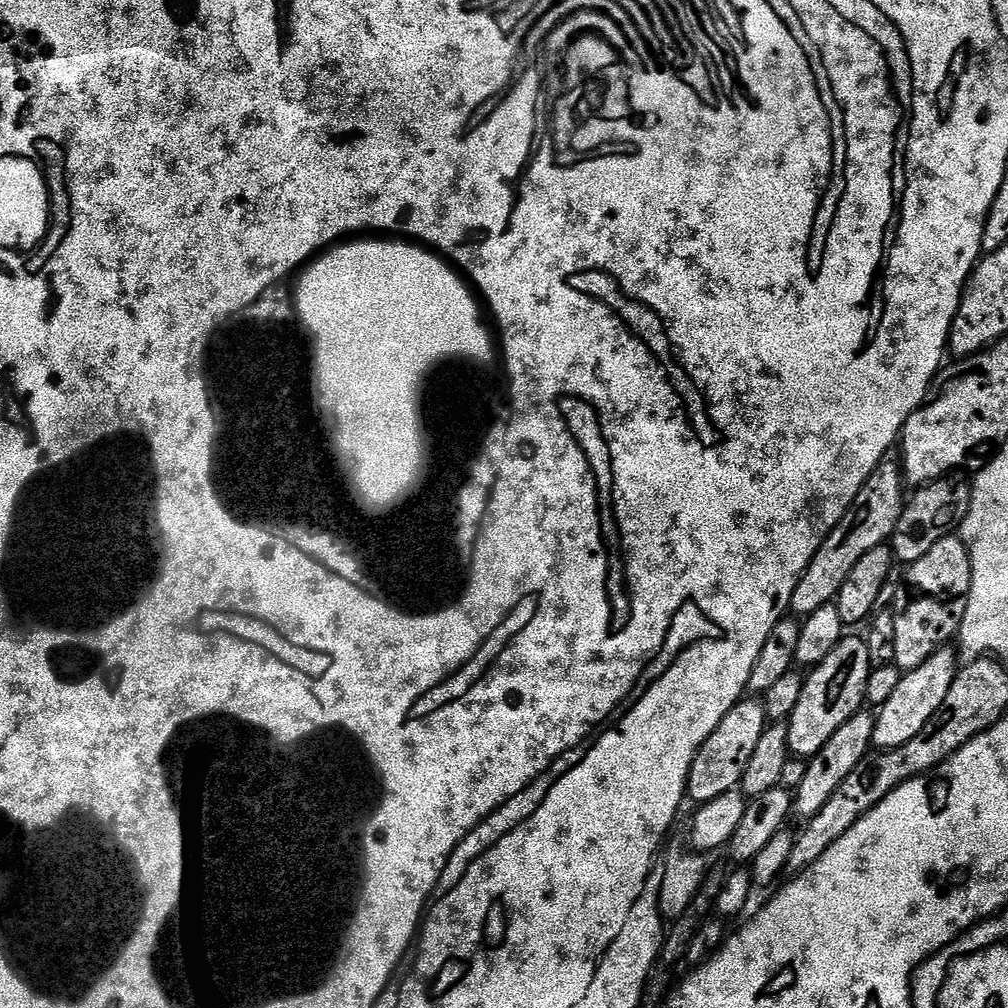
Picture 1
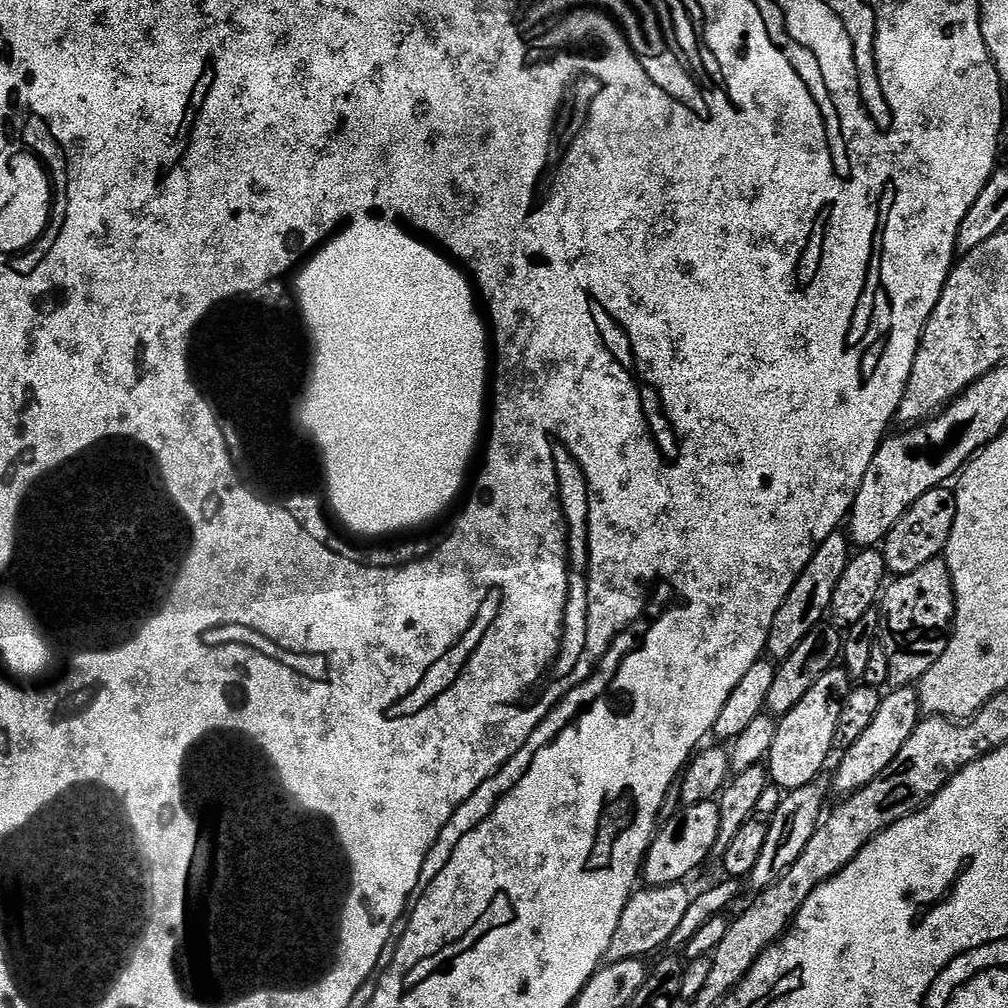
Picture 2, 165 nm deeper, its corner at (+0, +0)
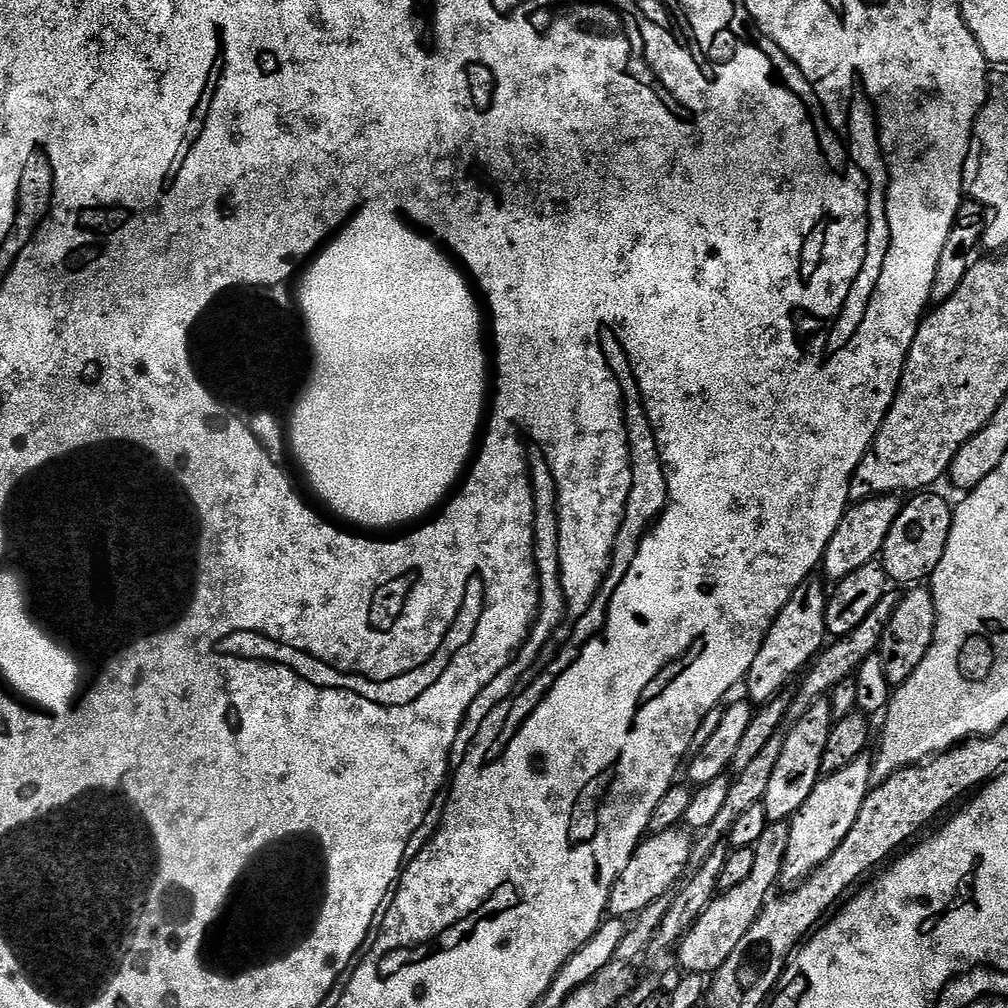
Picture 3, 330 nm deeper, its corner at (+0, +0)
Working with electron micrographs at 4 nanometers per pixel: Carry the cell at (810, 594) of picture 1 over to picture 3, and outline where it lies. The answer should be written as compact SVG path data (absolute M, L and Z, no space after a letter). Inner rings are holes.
M816 579L804 580L802 586L798 586L798 590L794 590L794 594L790 594L790 602L786 602L786 606L782 606L778 618L774 618L774 622L762 642L762 650L758 650L758 655L754 657L754 662L750 665L746 677L749 696L747 699L753 705L765 704L766 701L781 695L787 689L784 687L792 679L795 681L825 647L828 636L826 606L829 593L826 588L824 592L825 581Z

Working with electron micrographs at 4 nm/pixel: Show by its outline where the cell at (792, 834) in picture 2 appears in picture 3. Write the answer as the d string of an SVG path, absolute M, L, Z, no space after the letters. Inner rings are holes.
M769 823L765 833L755 844L754 870L750 870L750 875L739 886L734 886L734 890L720 892L710 902L710 906L702 910L702 918L698 918L698 922L694 922L692 929L680 939L678 964L685 973L707 977L719 970L722 962L730 958L730 954L734 954L738 942L742 942L742 937L748 933L750 926L754 926L758 914L773 895L772 887L780 884L780 871L789 842L790 830L787 823Z

